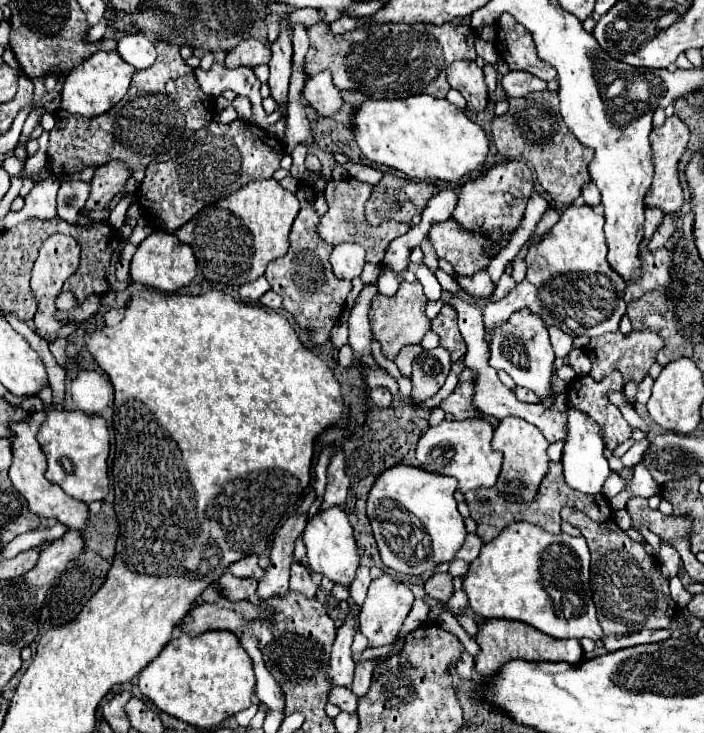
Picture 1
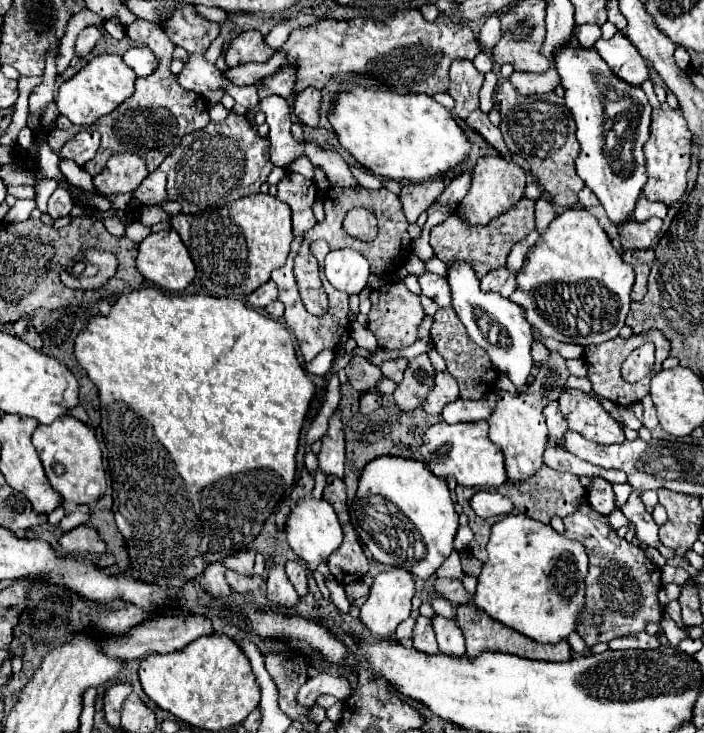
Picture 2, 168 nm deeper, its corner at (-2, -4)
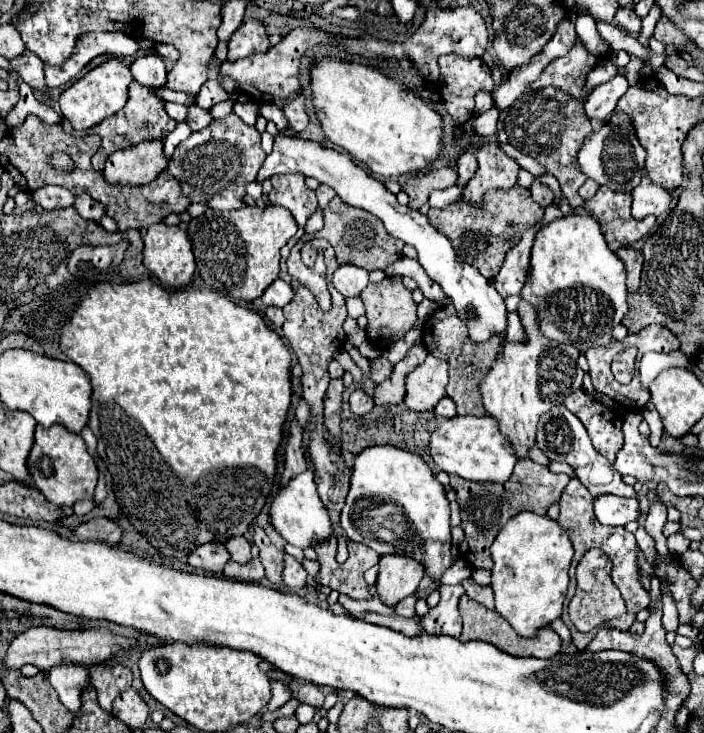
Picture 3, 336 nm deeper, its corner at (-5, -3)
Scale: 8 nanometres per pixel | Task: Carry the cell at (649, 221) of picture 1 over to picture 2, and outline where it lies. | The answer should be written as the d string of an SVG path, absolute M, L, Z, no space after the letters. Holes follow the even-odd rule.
M640 198L638 200L638 206L634 210L634 218L636 222L646 222L650 216L658 216L658 218L664 218L666 216L666 204L662 202L648 202L646 198Z

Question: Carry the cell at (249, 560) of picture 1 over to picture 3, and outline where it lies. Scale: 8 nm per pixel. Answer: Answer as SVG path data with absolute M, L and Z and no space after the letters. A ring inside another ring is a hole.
M237 537L237 539L227 539L225 543L227 551L231 553L231 559L237 563L247 563L251 561L251 545L245 537Z

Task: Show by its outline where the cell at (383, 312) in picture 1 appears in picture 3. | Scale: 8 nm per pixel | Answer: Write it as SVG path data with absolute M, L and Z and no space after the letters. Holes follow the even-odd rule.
M385 277L381 283L369 283L361 293L367 309L367 337L379 349L387 351L395 341L399 341L417 319L417 305L411 299L411 291L401 283L401 277Z

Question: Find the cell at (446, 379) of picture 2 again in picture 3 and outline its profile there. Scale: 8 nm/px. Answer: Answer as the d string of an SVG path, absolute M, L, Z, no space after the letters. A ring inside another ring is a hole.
M427 355L427 359L405 377L405 405L411 411L431 411L441 397L449 381L449 363Z

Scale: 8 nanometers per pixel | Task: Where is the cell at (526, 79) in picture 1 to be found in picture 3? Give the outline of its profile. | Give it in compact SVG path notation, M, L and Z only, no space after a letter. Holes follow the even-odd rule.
M577 39L575 47L563 55L553 59L543 73L531 83L531 89L543 89L543 87L557 87L565 91L567 95L573 95L575 99L585 101L585 83L587 83L587 73L599 65L599 55L593 55L591 51L585 49L583 41Z

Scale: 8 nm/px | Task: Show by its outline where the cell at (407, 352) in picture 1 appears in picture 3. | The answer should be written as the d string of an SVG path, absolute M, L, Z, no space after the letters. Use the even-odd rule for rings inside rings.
M381 355L381 357L377 357L377 359L371 359L371 375L369 375L369 379L373 381L373 383L381 383L381 381L385 381L387 377L389 377L389 373L391 373L391 363L385 359L385 355Z

